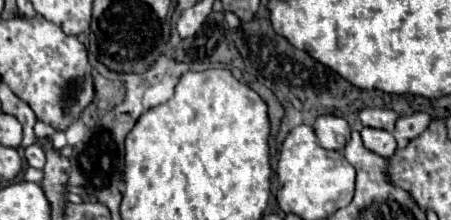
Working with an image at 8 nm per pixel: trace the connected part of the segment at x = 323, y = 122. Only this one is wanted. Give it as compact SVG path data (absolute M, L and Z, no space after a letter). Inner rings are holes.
M318 116L314 122L314 132L322 148L342 150L350 136L350 126L338 116Z

